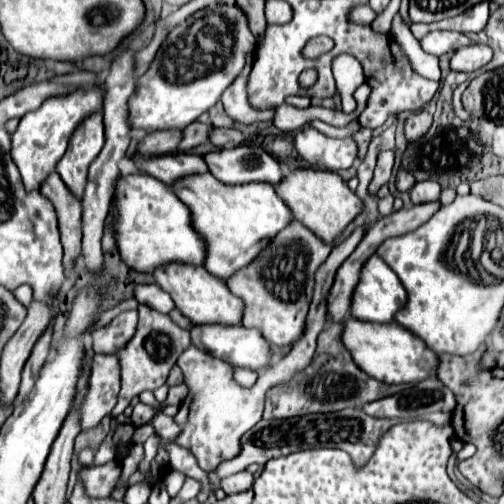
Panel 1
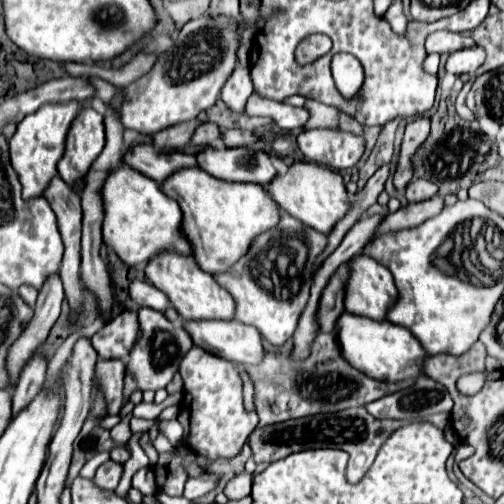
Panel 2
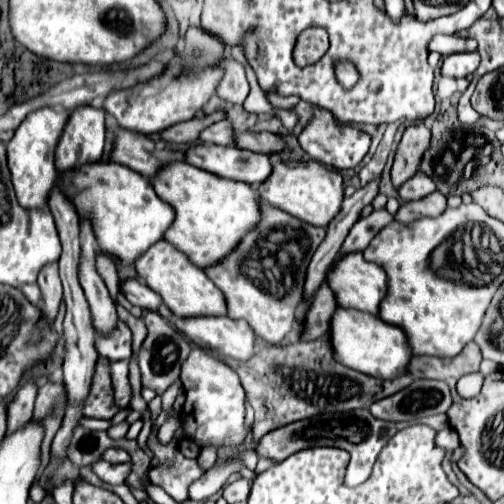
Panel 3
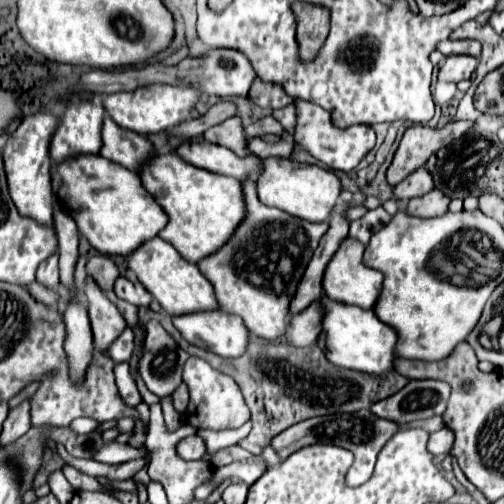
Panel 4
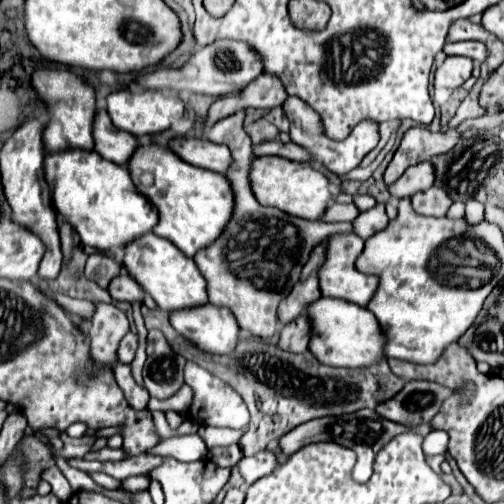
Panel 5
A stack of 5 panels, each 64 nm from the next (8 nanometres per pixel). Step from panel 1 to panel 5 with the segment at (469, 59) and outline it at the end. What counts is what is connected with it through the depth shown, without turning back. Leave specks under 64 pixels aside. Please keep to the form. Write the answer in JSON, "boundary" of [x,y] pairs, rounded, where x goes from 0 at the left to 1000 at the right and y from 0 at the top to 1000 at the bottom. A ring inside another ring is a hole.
{"boundary":[[[889,111],[877,131],[865,135],[861,171],[865,175],[913,175],[937,151],[937,119],[921,111]]]}

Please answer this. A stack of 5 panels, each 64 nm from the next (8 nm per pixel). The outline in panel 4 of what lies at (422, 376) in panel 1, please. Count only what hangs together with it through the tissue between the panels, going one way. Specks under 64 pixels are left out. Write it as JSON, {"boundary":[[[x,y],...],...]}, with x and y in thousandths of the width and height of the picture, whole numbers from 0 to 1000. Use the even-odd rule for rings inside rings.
{"boundary":[[[651,591],[651,603],[643,603],[643,659],[635,659],[631,683],[643,690],[643,706],[651,706],[651,714],[675,730],[714,734],[730,742],[766,742],[778,734],[782,718],[786,659],[754,639],[738,615],[722,619],[718,611],[667,603]]]}

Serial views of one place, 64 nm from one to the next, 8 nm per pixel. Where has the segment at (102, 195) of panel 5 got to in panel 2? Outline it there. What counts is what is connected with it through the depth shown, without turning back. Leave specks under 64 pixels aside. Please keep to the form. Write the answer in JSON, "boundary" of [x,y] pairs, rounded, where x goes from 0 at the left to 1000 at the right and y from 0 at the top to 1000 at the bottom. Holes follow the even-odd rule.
{"boundary":[[[238,329],[234,341],[222,341],[222,349],[206,357],[202,480],[226,492],[226,500],[246,524],[286,528],[325,492],[345,492],[361,504],[381,508],[381,492],[357,460],[357,440],[357,409],[317,377],[313,361],[294,357],[286,345],[254,329]]]}

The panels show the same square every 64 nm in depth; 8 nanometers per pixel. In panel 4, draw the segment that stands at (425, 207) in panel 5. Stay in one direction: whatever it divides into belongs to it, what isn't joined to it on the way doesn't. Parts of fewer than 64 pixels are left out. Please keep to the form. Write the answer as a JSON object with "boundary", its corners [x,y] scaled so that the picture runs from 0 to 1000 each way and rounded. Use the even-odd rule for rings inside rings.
{"boundary":[[[857,377],[849,381],[845,389],[829,389],[829,393],[817,393],[810,401],[810,413],[806,421],[813,429],[833,429],[833,433],[861,433],[861,429],[873,429],[873,425],[885,425],[889,421],[889,405],[893,405],[893,393],[881,389],[881,381],[873,377]]]}

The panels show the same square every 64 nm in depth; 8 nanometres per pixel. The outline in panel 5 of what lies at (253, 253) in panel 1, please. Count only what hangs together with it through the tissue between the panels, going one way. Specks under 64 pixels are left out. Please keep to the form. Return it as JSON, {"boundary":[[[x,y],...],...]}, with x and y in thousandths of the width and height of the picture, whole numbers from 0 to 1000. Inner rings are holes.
{"boundary":[[[278,286],[278,294],[270,294],[270,310],[262,310],[262,317],[254,321],[254,341],[278,385],[286,385],[313,417],[317,437],[302,460],[337,476],[373,512],[381,512],[397,492],[421,484],[460,433],[464,389],[452,357],[433,341],[377,329],[373,321],[357,317],[341,298],[329,298],[317,286]],[[282,341],[306,345],[302,369],[278,365]]]}

